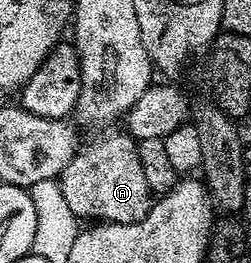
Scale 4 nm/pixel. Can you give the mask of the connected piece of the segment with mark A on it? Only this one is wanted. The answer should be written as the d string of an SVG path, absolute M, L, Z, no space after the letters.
M122 129L102 131L87 143L85 140L57 182L68 209L82 221L138 223L152 206L152 192L148 177L144 177L139 144Z

